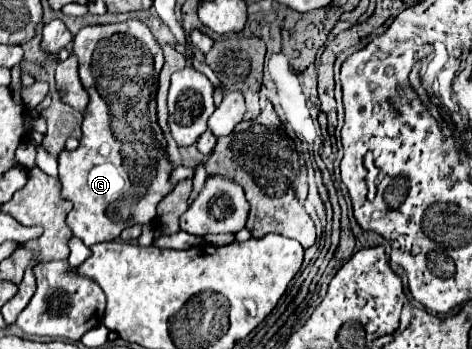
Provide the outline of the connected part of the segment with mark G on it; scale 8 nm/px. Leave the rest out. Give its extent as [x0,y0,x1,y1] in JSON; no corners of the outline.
[58,21,174,247]

